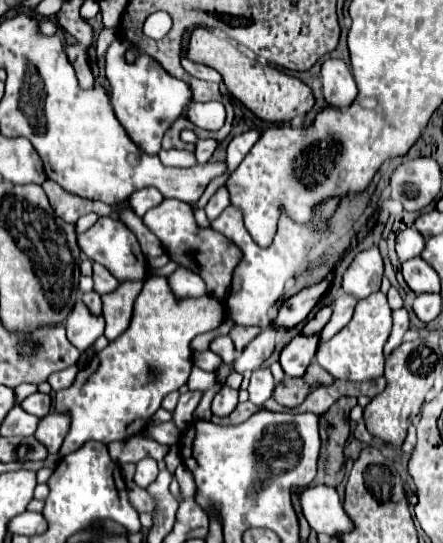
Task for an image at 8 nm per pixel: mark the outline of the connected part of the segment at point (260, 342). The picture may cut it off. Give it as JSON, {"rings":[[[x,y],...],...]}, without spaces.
{"rings":[[[267,327],[265,331],[261,331],[245,349],[243,353],[235,359],[233,369],[237,373],[249,373],[257,367],[261,367],[265,363],[265,359],[269,359],[269,355],[273,353],[275,347],[275,335],[277,331],[273,327]]]}

